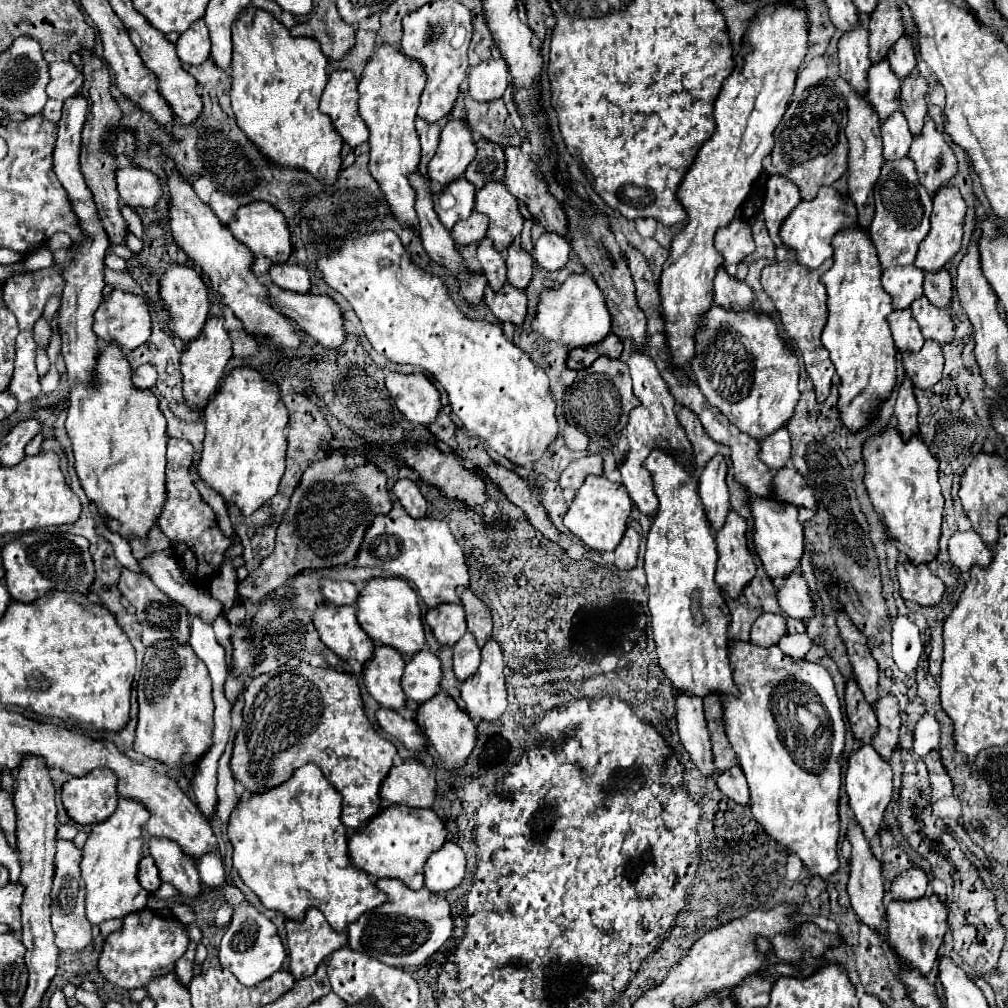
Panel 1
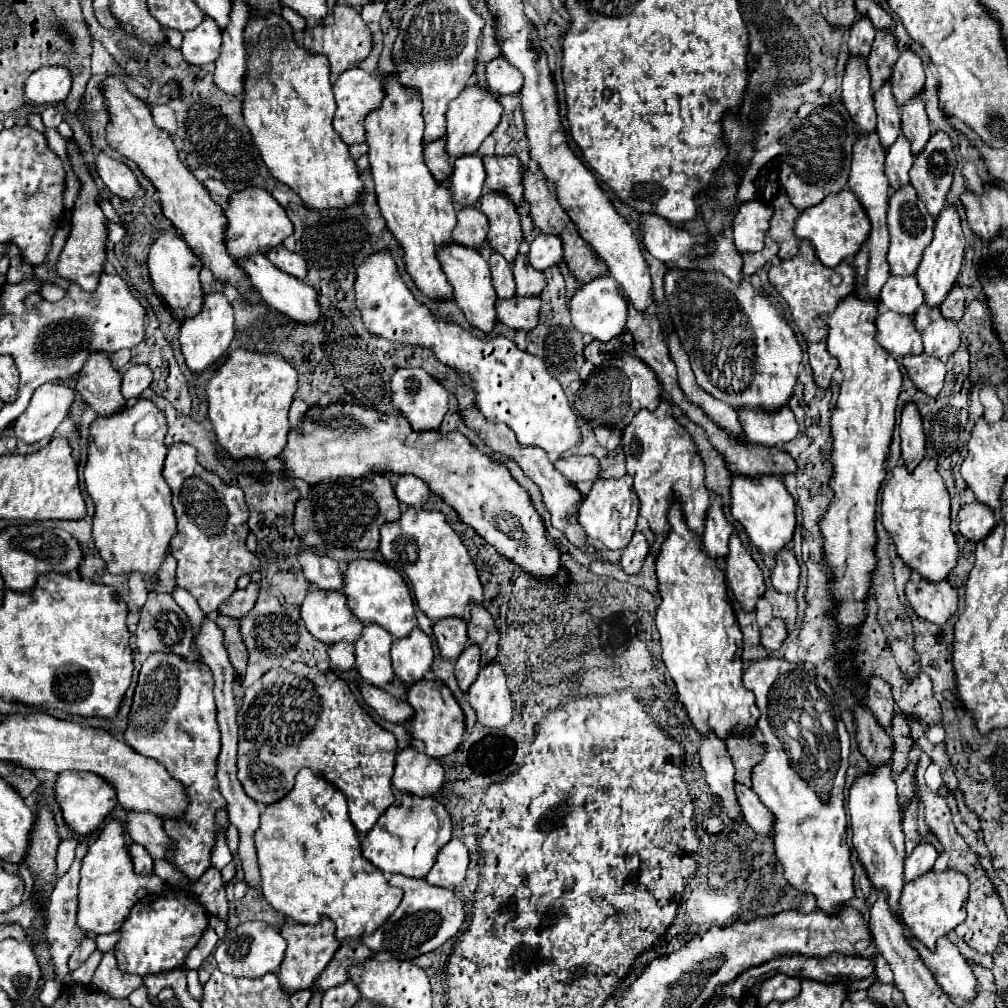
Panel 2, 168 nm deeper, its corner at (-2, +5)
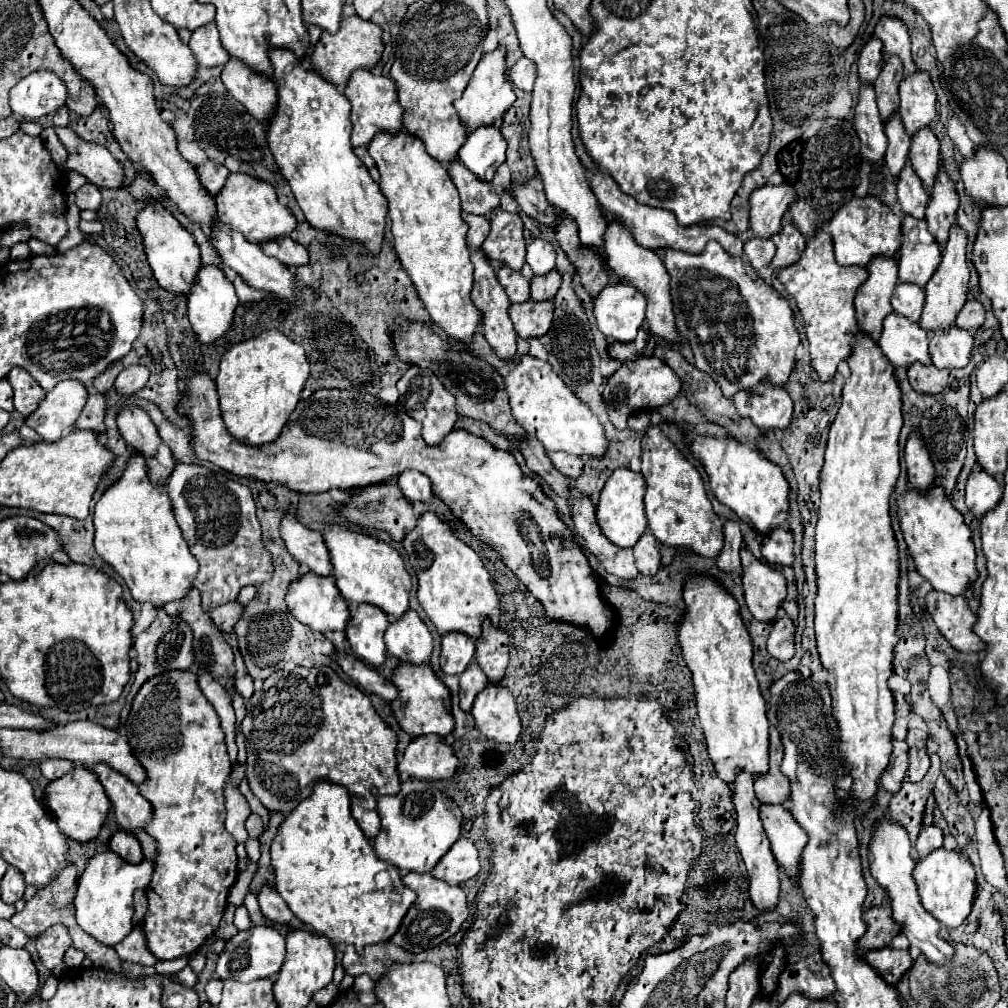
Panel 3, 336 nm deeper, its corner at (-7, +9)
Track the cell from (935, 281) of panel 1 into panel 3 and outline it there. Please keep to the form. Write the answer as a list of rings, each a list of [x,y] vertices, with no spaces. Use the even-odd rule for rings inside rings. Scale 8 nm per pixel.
[[[968,300],[966,306],[962,308],[962,312],[958,314],[956,318],[956,326],[960,330],[968,330],[968,332],[974,332],[978,330],[982,324],[984,324],[984,318],[986,318],[986,310],[982,308],[982,304],[978,300]]]

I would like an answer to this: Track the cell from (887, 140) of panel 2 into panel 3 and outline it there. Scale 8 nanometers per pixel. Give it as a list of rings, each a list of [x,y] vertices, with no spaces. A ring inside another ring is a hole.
[[[898,114],[890,116],[890,122],[884,126],[888,136],[888,150],[886,150],[886,168],[888,172],[898,178],[902,166],[908,164],[908,150],[910,150],[910,138],[904,132],[902,120]]]

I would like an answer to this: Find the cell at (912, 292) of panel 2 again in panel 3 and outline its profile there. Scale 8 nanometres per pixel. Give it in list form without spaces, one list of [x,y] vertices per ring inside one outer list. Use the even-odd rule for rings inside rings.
[[[898,284],[892,294],[892,308],[896,314],[902,314],[914,322],[920,320],[924,306],[924,290],[914,284]]]

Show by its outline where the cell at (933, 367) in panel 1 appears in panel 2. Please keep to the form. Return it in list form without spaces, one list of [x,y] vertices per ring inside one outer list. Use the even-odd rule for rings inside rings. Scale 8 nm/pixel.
[[[907,354],[903,358],[903,366],[907,368],[909,378],[921,392],[929,396],[937,396],[941,392],[945,364],[939,358],[929,358],[927,354]]]

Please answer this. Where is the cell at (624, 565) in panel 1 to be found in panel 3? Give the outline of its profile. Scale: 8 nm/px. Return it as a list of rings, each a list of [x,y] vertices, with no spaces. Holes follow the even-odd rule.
[[[644,534],[636,546],[634,546],[634,558],[636,558],[636,568],[644,576],[654,576],[660,570],[660,550],[658,542],[650,536]]]

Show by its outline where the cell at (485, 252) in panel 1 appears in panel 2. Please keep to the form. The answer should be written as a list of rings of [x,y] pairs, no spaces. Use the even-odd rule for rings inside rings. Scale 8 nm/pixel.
[[[495,250],[491,252],[489,268],[491,268],[491,278],[493,278],[493,286],[495,286],[497,296],[499,298],[515,296],[515,280],[513,280],[511,264],[505,262],[505,258],[501,254],[497,254]]]

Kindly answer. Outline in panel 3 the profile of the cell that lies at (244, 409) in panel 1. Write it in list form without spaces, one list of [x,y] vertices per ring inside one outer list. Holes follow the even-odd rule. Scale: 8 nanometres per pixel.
[[[264,330],[260,336],[230,346],[220,358],[220,372],[216,376],[226,430],[236,440],[252,446],[276,440],[300,400],[308,374],[310,366],[304,348],[278,330]]]

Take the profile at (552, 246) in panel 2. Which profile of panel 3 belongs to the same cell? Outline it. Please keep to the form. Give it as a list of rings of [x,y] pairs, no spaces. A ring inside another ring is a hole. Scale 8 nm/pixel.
[[[536,238],[530,242],[528,254],[526,254],[526,264],[530,266],[534,276],[548,274],[554,268],[554,260],[556,260],[556,252],[550,242],[546,242],[544,238]]]

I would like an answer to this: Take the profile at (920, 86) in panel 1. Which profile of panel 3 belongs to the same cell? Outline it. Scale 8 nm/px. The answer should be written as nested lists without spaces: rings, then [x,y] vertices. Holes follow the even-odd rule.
[[[922,128],[918,134],[912,138],[912,148],[910,148],[910,166],[922,180],[922,186],[926,194],[932,194],[932,186],[938,174],[942,160],[940,160],[940,144],[934,132],[928,128]]]

